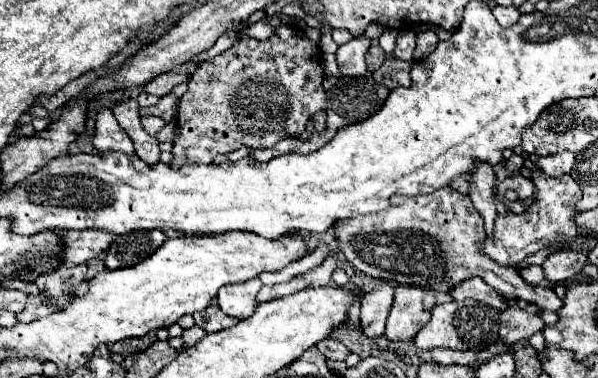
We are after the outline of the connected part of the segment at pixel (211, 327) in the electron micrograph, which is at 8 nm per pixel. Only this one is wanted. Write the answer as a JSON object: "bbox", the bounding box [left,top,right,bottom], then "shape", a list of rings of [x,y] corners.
{"bbox":[194,304,238,332],"shape":[[[210,304],[206,310],[194,312],[194,322],[206,332],[220,332],[224,328],[234,326],[238,320],[222,314],[222,310],[216,304]]]}

